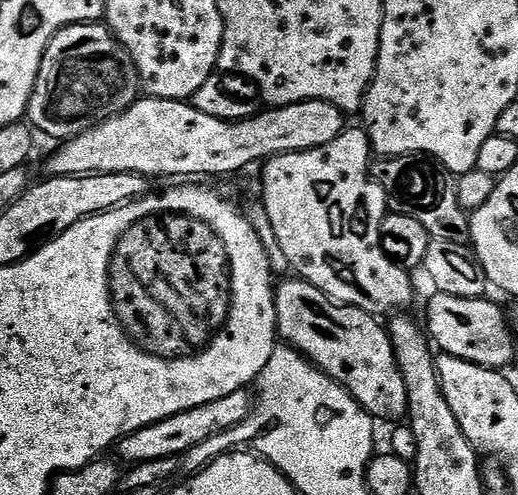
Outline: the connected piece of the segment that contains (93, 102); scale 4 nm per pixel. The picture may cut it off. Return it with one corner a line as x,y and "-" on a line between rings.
102,22
74,23
63,27
49,41
26,118
36,132
44,131
58,141
66,141
97,123
120,115
141,98
137,65

